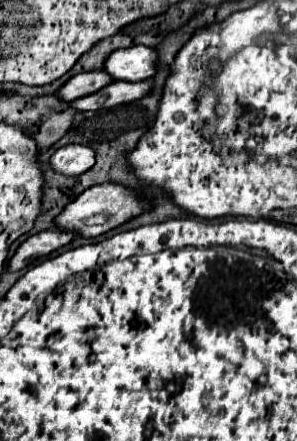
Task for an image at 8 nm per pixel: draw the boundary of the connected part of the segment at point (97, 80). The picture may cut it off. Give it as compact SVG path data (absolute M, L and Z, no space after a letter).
M94 70L94 72L82 72L82 74L76 74L72 76L60 90L58 90L58 96L62 100L76 100L76 98L82 98L82 96L90 96L98 90L102 90L104 86L108 86L110 82L114 82L114 78L110 74L106 74L104 70Z

